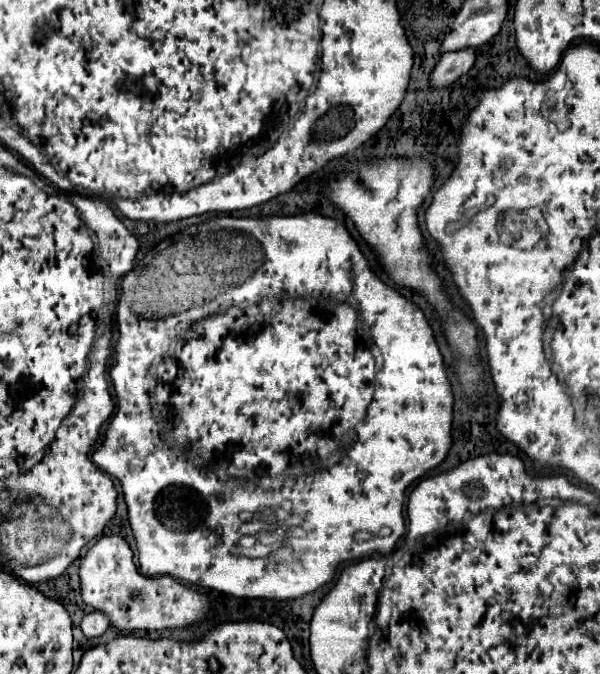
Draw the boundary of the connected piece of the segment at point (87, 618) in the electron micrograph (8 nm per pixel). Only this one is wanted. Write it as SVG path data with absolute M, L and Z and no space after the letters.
M92 611L92 613L88 613L88 615L84 615L84 619L82 619L82 623L80 623L80 629L82 629L82 633L88 637L88 639L92 639L92 637L100 637L106 629L108 629L108 619L106 619L106 615L104 613L100 613L100 611Z

